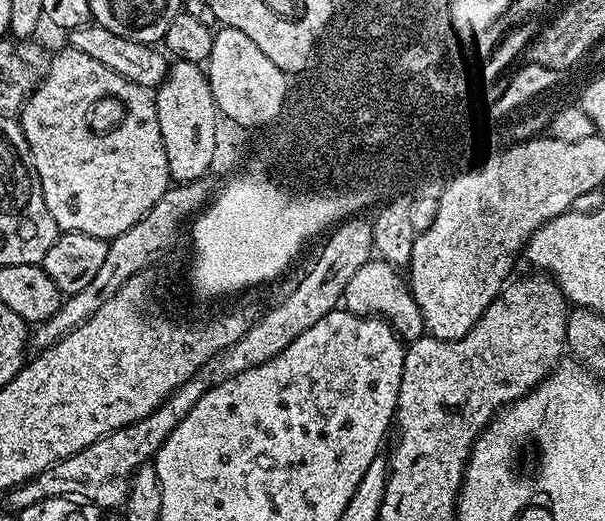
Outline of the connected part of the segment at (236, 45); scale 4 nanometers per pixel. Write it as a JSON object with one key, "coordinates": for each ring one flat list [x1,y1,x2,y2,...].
{"coordinates":[[217,28,212,35,206,72,219,116,229,117,236,127,259,131,264,126,271,126,284,111,290,94,289,74,283,73,250,35,237,29]]}

